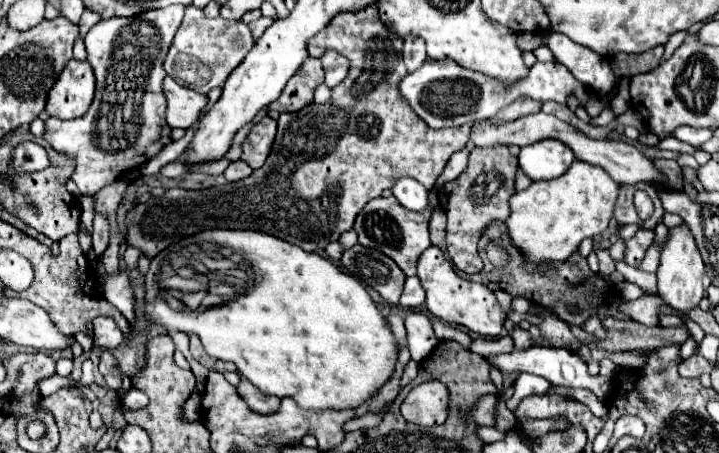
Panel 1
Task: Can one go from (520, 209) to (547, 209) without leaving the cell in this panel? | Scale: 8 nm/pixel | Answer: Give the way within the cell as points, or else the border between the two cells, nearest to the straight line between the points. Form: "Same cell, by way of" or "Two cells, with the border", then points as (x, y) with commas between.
Same cell, by way of (533, 208)

